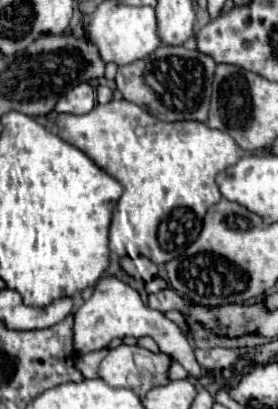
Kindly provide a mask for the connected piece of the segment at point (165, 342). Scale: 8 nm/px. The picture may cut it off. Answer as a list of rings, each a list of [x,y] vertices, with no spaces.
[[[102,276],[90,300],[86,300],[74,314],[74,348],[78,354],[86,352],[86,348],[88,352],[92,352],[104,348],[112,338],[124,338],[124,336],[154,338],[160,350],[170,354],[174,360],[178,360],[194,378],[202,376],[202,368],[196,362],[188,338],[180,332],[180,328],[172,320],[168,320],[162,312],[146,306],[134,288],[130,288],[128,284],[124,284],[114,276]]]

